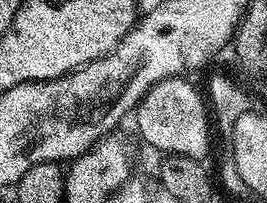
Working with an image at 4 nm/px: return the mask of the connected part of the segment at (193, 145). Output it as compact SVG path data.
M172 76L169 80L158 82L152 89L140 99L140 103L134 109L136 116L136 128L140 131L140 136L152 148L157 148L160 154L170 156L185 156L198 161L205 159L208 147L212 144L212 136L208 133L210 128L210 112L206 107L205 97L188 81L184 76Z

